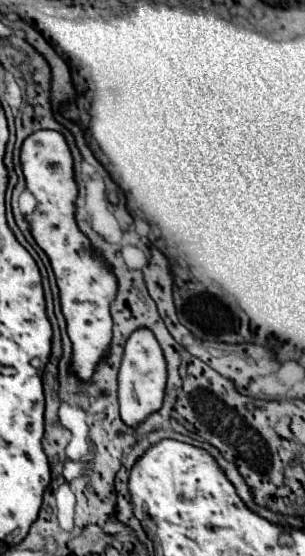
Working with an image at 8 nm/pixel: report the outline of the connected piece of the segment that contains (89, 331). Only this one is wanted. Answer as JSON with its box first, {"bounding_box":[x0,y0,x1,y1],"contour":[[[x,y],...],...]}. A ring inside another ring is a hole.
{"bounding_box":[20,131,116,381],"contour":[[[36,131],[32,133],[20,149],[20,165],[26,179],[26,191],[30,191],[36,201],[36,213],[30,217],[30,233],[34,241],[40,245],[40,249],[48,255],[50,265],[56,275],[56,283],[60,289],[60,305],[62,313],[66,317],[66,331],[72,341],[72,363],[70,373],[78,377],[80,381],[90,381],[98,363],[110,355],[110,341],[112,341],[112,317],[110,317],[110,303],[116,297],[116,277],[100,259],[94,257],[90,249],[88,237],[78,229],[74,221],[74,199],[78,195],[76,183],[74,183],[74,171],[72,171],[72,155],[64,141],[64,137],[58,131]]]}

